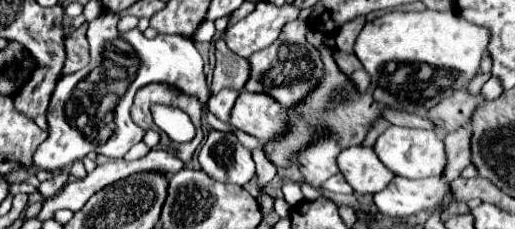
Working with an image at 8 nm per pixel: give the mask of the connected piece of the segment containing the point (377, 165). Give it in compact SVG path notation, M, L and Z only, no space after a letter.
M364 145L344 149L338 155L338 169L358 195L374 195L384 189L394 177L392 173L388 173L388 169L384 169L374 149Z

